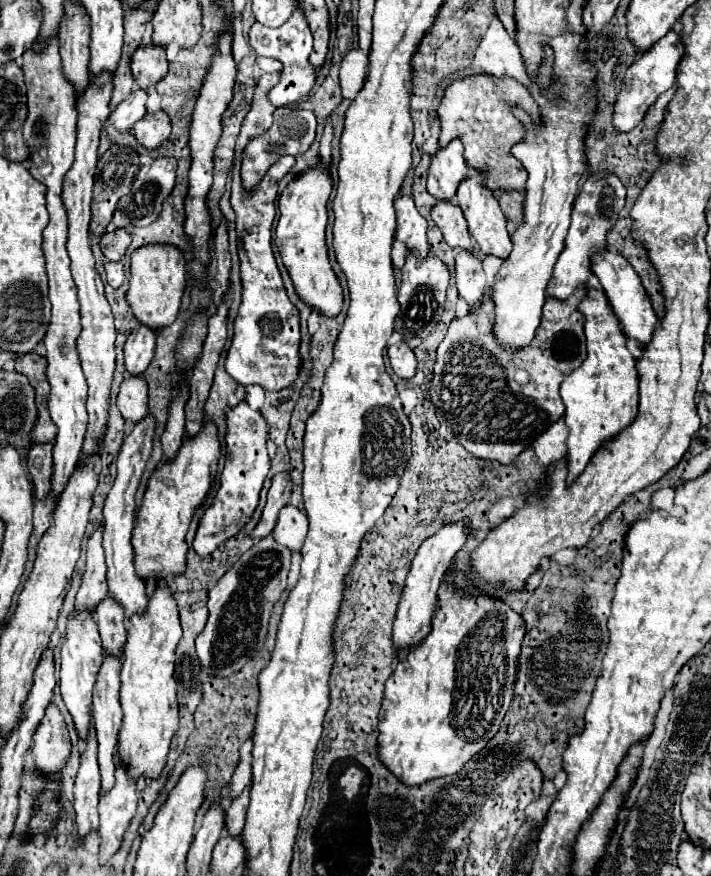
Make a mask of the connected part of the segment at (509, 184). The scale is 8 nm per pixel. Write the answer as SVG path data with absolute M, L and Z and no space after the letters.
M474 75L460 81L454 81L438 107L438 115L442 121L442 131L438 145L444 147L452 139L460 139L464 143L464 157L472 167L484 169L488 173L486 185L492 191L526 191L528 173L524 165L510 153L510 149L526 137L524 125L512 113L514 105L524 109L532 125L542 125L542 115L538 103L534 101L528 87L510 77L492 77L492 75Z

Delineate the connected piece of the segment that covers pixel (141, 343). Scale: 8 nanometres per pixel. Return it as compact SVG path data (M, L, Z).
M136 323L136 327L132 329L132 333L124 343L126 369L130 375L144 373L144 369L150 365L154 357L154 347L156 347L156 333L150 327Z

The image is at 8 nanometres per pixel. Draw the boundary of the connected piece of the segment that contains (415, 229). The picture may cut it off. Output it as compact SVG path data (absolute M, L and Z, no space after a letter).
M400 193L396 197L396 209L400 213L400 229L396 233L396 239L402 239L406 247L416 255L426 257L428 255L428 243L426 243L428 221L416 209L412 195Z

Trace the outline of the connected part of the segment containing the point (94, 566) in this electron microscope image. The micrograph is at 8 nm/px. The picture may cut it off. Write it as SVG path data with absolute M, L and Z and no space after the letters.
M104 523L96 527L92 537L88 539L88 549L86 549L86 571L82 575L82 585L76 595L76 609L88 609L94 611L98 601L108 591L106 583L106 555L102 547L102 535L104 535Z

